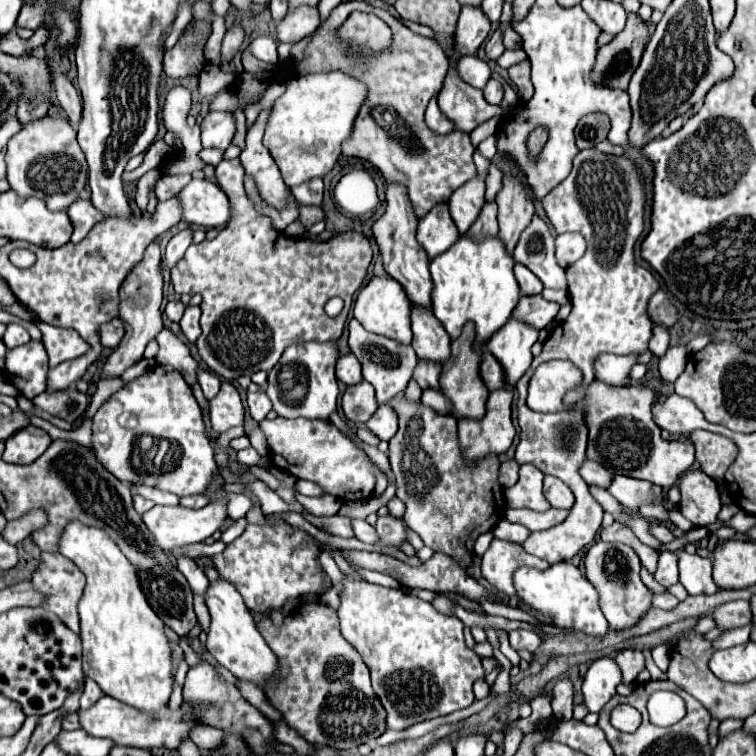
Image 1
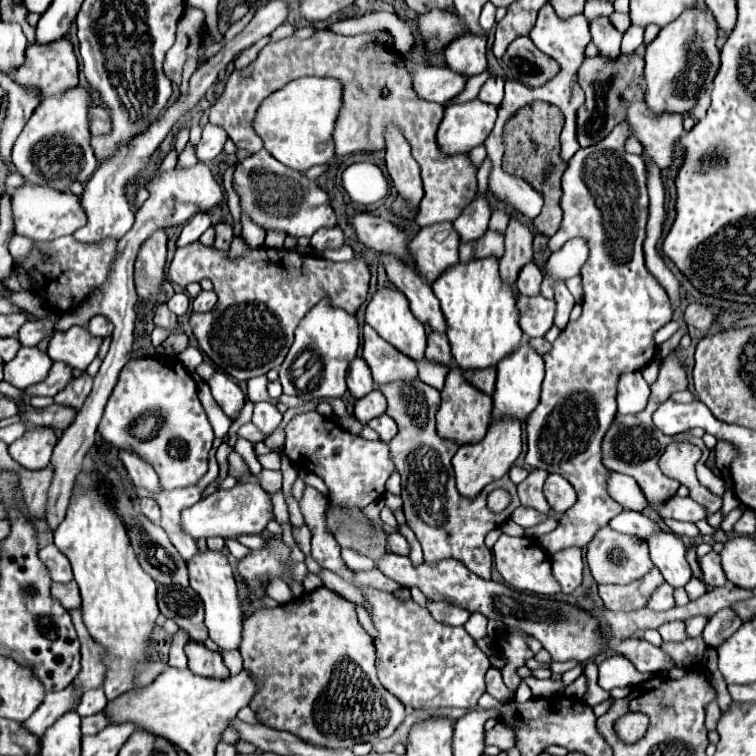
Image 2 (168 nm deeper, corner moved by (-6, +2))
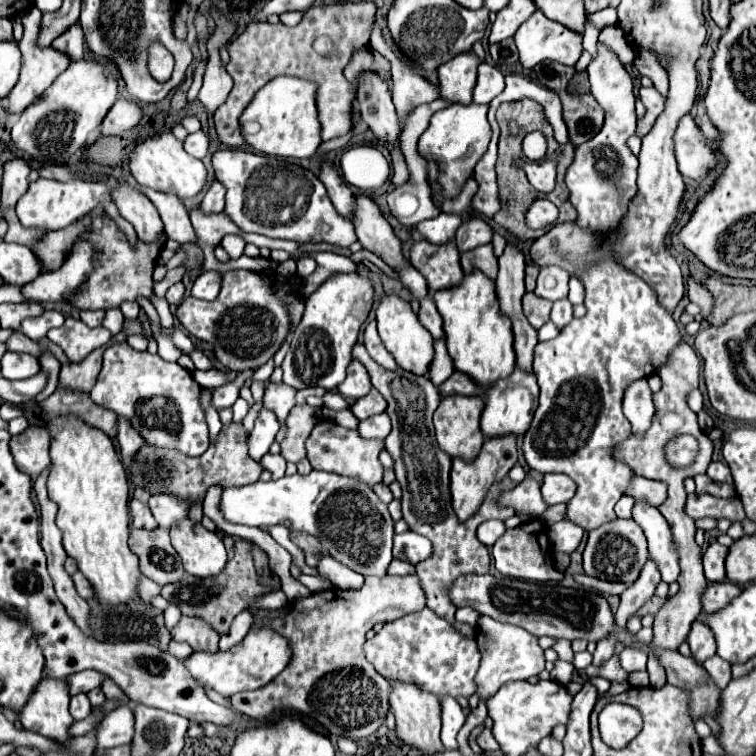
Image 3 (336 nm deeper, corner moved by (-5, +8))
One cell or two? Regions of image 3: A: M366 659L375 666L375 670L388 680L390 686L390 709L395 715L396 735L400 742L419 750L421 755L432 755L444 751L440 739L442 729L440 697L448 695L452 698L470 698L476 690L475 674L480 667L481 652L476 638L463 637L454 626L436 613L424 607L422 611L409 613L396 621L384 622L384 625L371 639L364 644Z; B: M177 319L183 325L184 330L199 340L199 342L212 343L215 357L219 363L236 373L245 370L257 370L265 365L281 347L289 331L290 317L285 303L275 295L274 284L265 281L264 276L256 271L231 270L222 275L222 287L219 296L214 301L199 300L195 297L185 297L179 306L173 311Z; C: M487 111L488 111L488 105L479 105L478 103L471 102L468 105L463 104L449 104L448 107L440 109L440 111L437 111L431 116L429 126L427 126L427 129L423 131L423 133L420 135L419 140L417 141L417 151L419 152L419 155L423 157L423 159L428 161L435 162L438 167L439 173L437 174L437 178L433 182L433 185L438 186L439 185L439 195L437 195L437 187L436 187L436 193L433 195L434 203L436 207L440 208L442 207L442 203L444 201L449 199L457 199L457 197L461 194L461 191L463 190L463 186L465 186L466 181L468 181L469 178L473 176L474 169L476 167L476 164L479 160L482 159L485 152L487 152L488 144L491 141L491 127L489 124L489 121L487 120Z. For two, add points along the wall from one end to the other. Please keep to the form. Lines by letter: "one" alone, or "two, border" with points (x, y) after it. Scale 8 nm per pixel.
A: two, border (388, 680), (412, 682), (416, 686), (428, 690), (439, 697)
B: one
C: one

